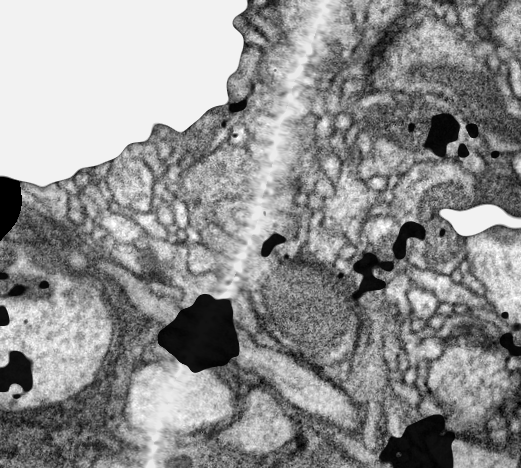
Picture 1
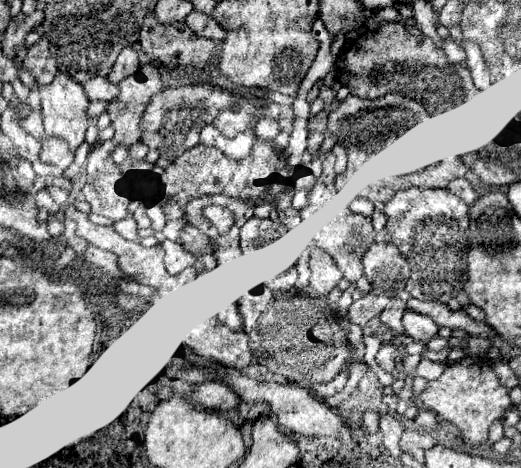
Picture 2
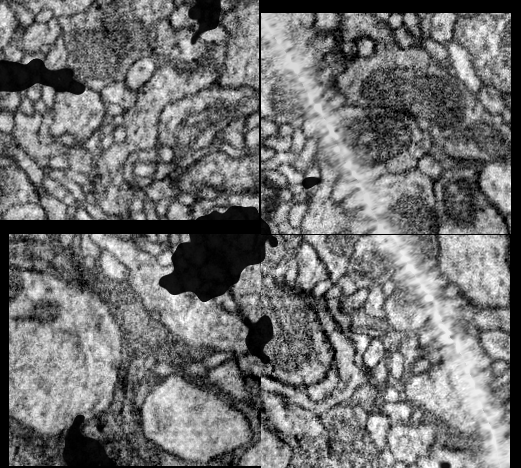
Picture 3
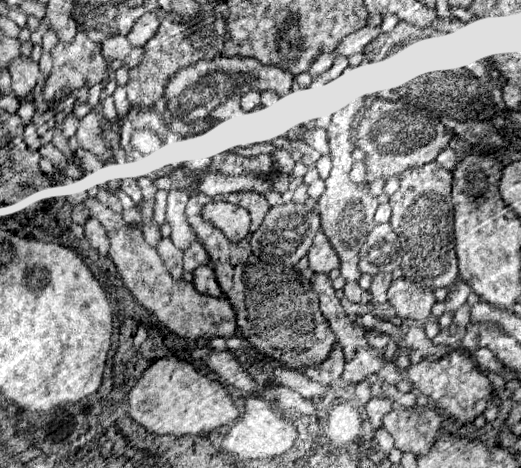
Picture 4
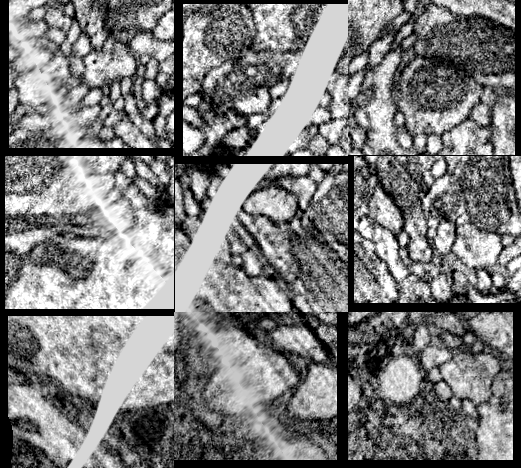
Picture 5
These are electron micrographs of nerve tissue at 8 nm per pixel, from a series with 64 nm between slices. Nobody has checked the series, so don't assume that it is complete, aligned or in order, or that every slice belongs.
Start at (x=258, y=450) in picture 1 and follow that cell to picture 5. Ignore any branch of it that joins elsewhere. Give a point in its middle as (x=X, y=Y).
(x=324, y=395)

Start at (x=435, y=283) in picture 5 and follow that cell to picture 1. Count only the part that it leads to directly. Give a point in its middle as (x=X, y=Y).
(x=393, y=347)

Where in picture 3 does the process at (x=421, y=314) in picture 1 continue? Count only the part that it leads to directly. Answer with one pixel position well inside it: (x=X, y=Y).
(x=405, y=318)

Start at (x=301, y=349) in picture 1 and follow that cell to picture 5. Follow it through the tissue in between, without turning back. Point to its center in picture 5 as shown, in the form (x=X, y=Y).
(x=334, y=289)

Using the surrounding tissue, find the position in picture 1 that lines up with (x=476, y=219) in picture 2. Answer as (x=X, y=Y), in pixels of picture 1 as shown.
(x=480, y=186)

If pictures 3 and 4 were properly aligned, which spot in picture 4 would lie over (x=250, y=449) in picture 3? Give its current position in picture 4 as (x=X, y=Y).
(x=230, y=433)

